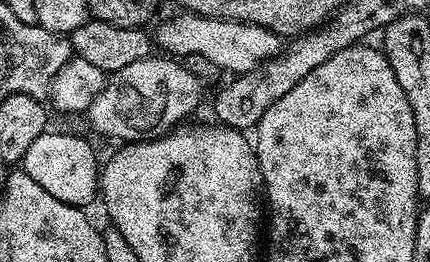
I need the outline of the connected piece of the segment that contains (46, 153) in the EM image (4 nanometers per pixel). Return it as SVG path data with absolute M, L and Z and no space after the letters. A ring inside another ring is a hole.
M46 132L42 136L38 136L38 140L34 140L34 145L26 152L22 163L22 173L30 176L30 180L34 180L34 184L39 184L41 188L46 188L46 192L50 192L50 196L54 196L54 200L62 200L71 206L79 206L88 208L92 201L97 201L98 191L100 188L100 171L102 169L101 159L96 159L96 150L84 138L79 138L76 134L52 134Z

